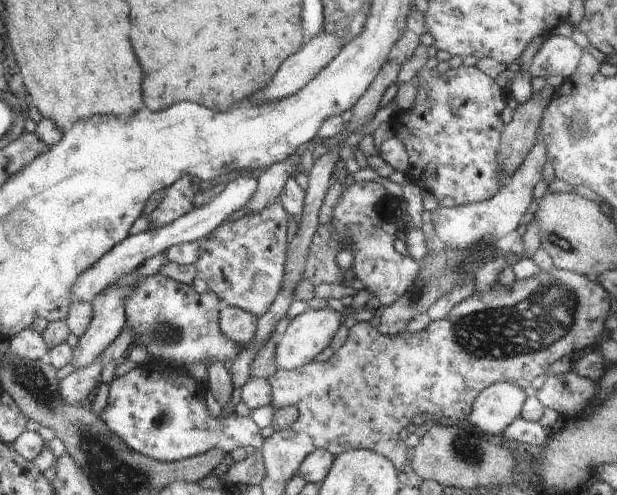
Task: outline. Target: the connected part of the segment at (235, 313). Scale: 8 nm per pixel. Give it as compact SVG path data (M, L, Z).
M222 305L219 328L225 337L239 345L253 341L257 332L258 317L236 306Z

